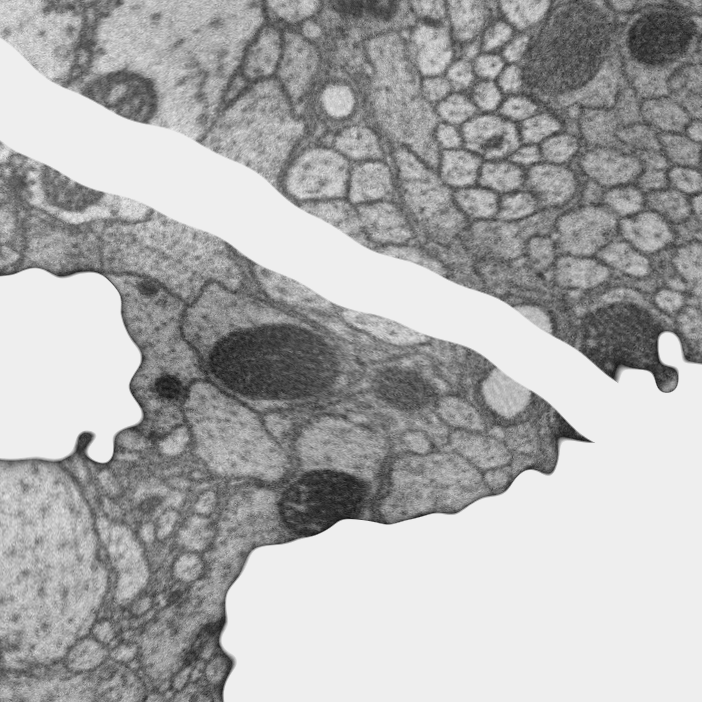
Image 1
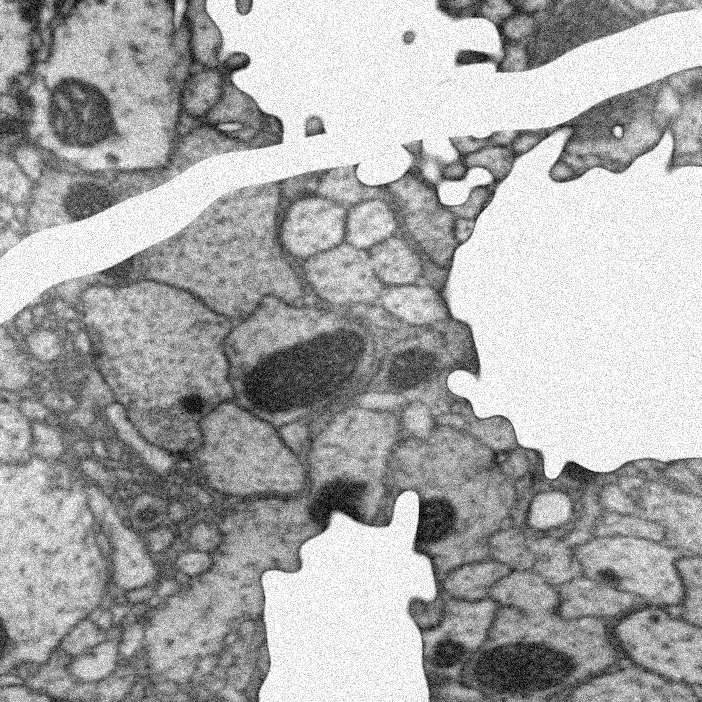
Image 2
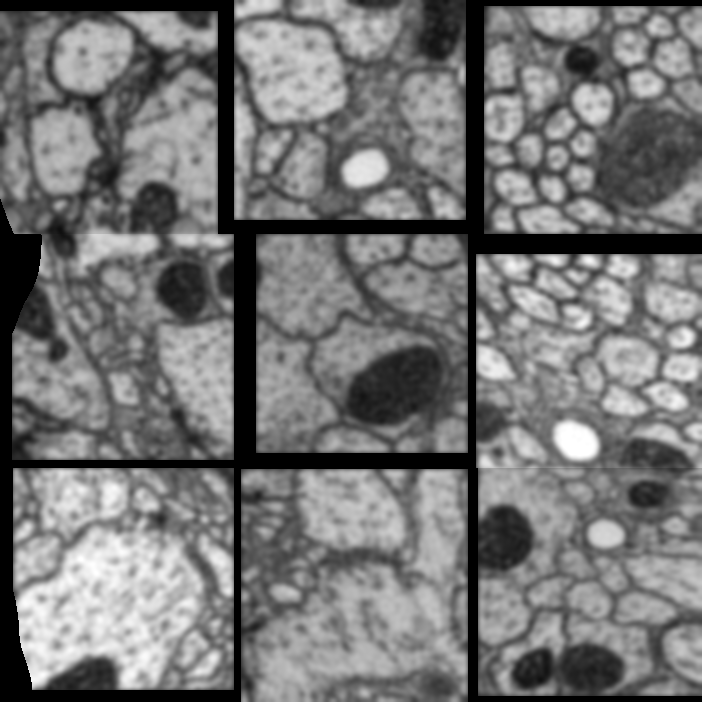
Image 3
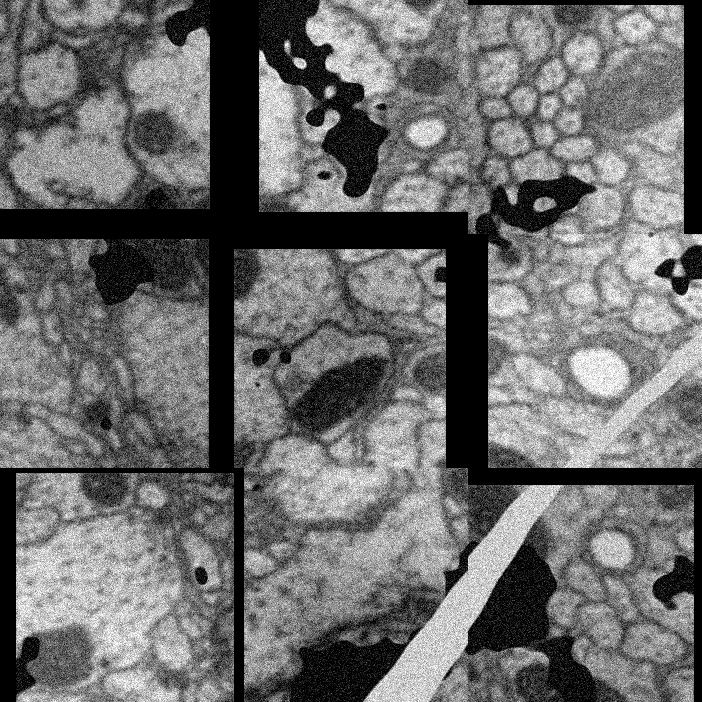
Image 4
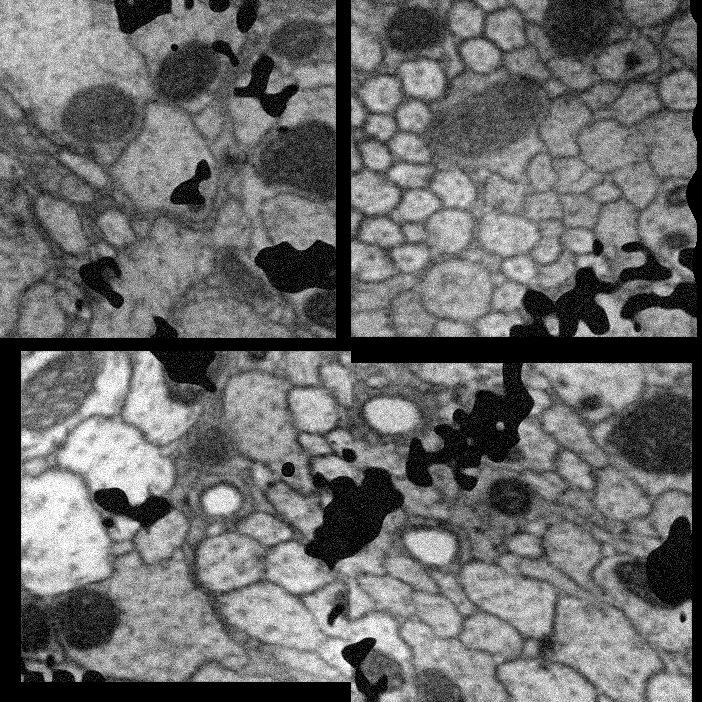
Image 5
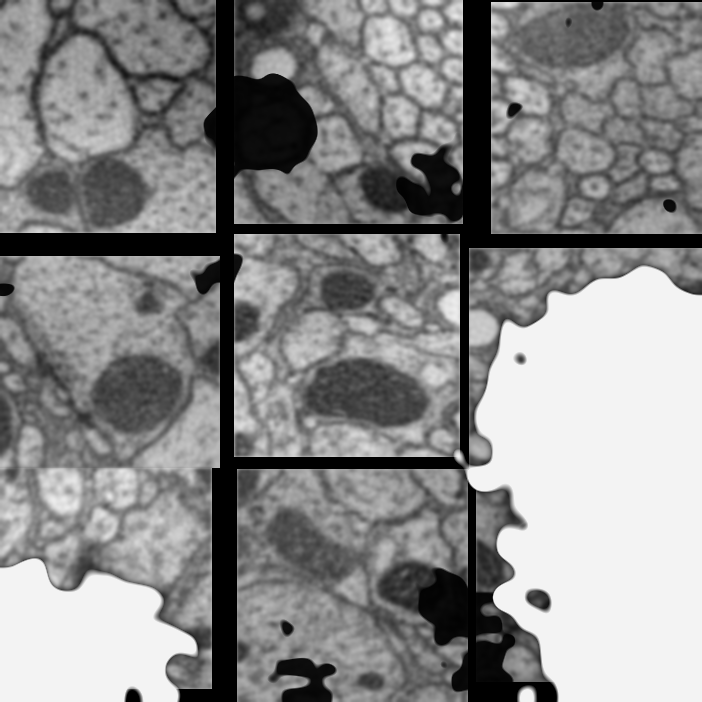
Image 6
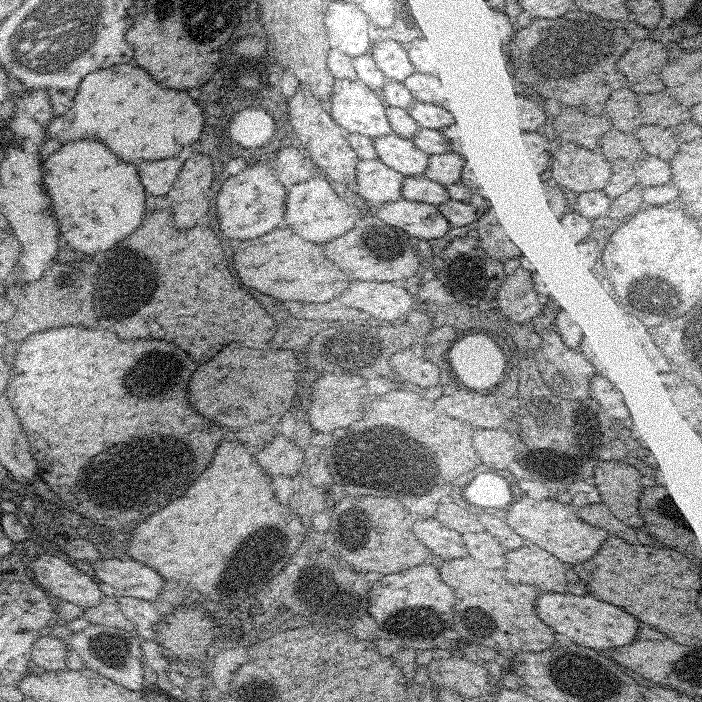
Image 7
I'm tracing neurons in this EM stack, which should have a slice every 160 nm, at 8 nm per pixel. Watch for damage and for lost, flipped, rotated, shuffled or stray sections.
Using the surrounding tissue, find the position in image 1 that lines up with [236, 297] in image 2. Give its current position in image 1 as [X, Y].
[187, 292]

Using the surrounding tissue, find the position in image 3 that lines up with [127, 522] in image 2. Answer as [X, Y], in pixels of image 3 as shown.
[227, 540]

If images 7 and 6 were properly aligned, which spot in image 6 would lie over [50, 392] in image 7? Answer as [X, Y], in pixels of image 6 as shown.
[55, 313]

